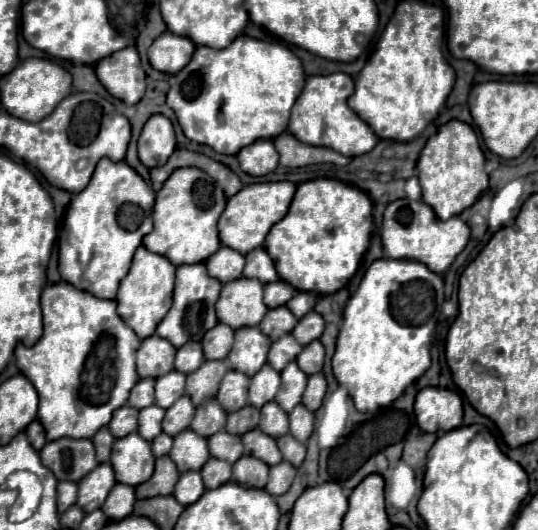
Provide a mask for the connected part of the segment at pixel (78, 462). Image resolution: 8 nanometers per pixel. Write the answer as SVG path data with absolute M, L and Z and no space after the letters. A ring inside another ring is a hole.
M57 439L41 449L41 461L59 481L77 483L97 467L91 439Z

